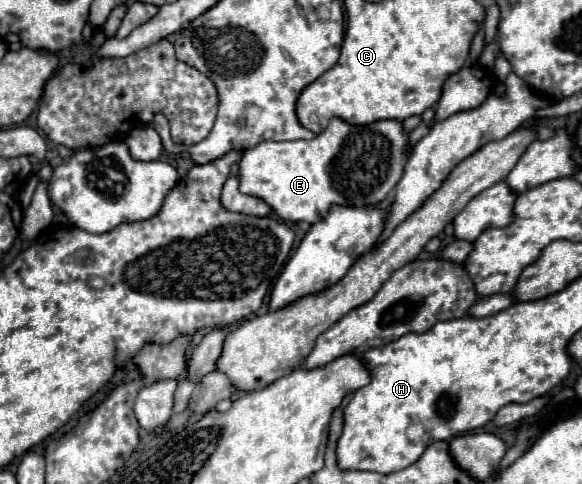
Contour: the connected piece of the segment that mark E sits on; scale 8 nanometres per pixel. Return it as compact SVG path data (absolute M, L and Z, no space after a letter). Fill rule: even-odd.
M331 118L329 126L311 140L261 142L243 152L239 162L239 190L261 198L285 222L317 222L331 204L365 206L383 202L403 176L407 132L397 120L351 126Z

